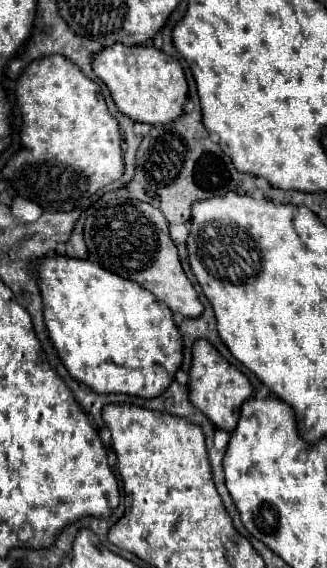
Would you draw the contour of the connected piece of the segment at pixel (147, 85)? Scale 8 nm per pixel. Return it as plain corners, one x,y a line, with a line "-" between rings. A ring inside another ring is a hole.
114,43
112,47
106,47
102,53
94,55
94,73
108,85
116,107
128,115
130,119
138,121
138,123
150,123
150,125
166,125
172,123
174,119
178,119
182,115
184,103
188,99
188,83
182,71
182,65
166,55
164,51
156,49
156,47
144,47
144,45
124,45
124,43

